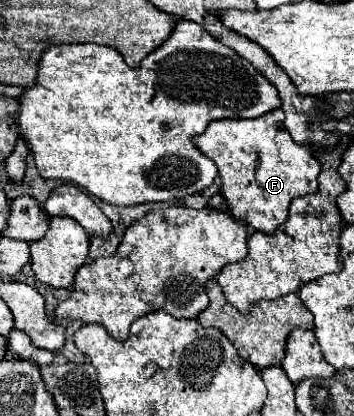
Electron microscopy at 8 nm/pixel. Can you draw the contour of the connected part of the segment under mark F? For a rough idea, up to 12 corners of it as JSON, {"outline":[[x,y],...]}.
{"outline":[[281,109],[213,121],[195,145],[229,211],[277,231],[321,163]]}

